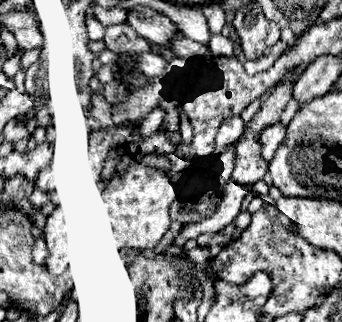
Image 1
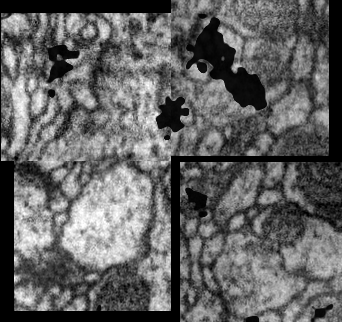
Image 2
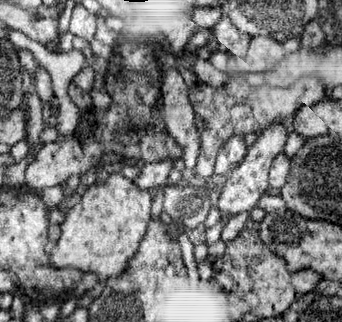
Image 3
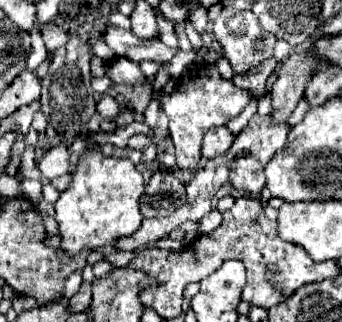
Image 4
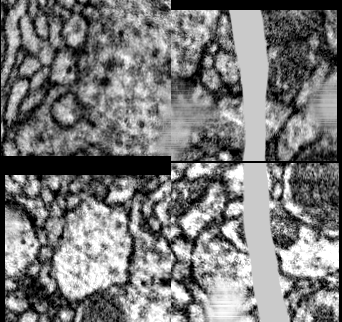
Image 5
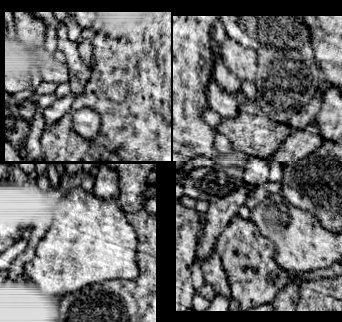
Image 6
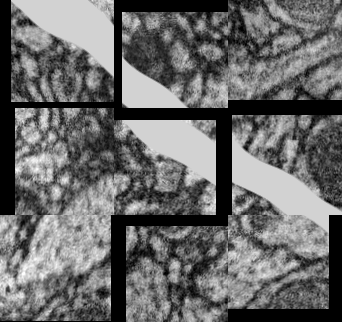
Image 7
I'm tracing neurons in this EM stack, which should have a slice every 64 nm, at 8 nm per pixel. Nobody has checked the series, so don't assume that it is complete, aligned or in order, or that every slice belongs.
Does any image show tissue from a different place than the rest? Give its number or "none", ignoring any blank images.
none

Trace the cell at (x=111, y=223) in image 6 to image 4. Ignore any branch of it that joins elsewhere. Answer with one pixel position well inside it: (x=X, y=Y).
(x=101, y=207)

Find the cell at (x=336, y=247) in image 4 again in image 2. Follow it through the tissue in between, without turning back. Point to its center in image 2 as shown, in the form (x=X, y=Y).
(x=309, y=245)

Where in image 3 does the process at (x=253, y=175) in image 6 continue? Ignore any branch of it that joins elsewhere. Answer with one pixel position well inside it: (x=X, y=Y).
(x=279, y=171)

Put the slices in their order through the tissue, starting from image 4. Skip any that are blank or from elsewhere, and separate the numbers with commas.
4, 1, 7, 3, 2, 5, 6

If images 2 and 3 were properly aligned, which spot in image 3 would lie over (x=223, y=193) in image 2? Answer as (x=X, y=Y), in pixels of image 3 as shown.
(x=224, y=199)

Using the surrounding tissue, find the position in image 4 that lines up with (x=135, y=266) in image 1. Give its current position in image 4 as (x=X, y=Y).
(x=103, y=269)

